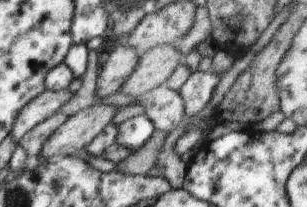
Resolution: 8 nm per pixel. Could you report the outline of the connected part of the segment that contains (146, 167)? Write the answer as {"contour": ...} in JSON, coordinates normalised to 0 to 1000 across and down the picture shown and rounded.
{"contour":[[[502,618],[495,657],[476,676],[469,705],[381,787],[368,826],[417,845],[479,850],[479,831],[505,802],[547,647],[550,638],[528,638],[528,628]]]}

